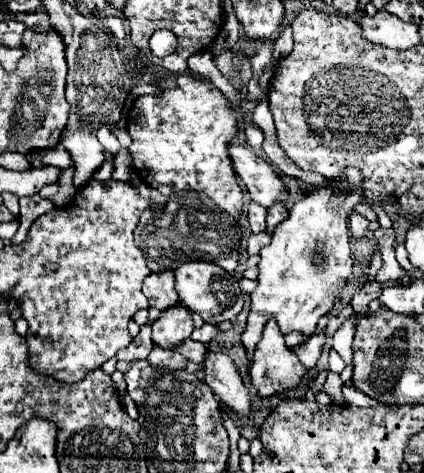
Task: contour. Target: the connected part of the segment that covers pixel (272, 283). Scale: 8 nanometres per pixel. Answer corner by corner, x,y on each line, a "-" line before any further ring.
346,167
340,179
312,189
294,203
288,219
274,229
272,243
260,251
258,287
250,295
252,307
248,325
242,333
248,359
260,341
260,331
268,319
276,319
282,333
302,331
304,335
310,335
336,299
344,297
344,283
352,275
348,219
362,199
362,173
356,167

